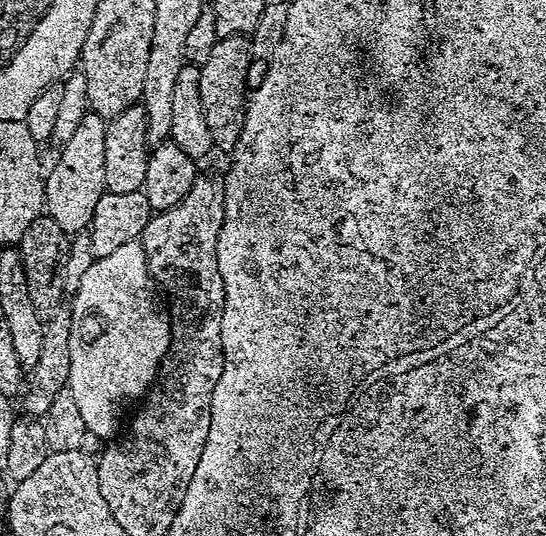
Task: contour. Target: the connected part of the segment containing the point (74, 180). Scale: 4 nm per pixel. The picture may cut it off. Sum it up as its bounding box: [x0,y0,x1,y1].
[45,111,107,235]

